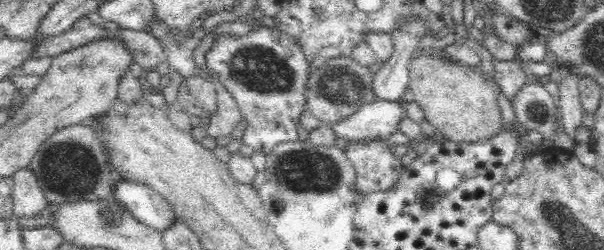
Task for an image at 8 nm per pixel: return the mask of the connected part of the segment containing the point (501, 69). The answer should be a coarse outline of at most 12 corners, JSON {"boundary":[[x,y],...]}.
{"boundary":[[517,56],[496,64],[495,82],[510,105],[529,82]]}

